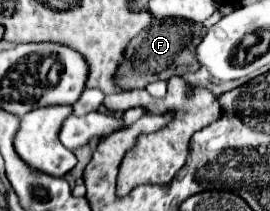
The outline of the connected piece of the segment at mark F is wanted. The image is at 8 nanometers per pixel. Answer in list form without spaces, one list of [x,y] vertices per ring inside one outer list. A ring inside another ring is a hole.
[[[156,19],[130,41],[128,55],[120,65],[120,87],[126,89],[144,89],[152,81],[168,81],[174,75],[194,73],[200,69],[196,59],[196,47],[206,35],[206,27],[202,23],[186,21],[186,19]]]

